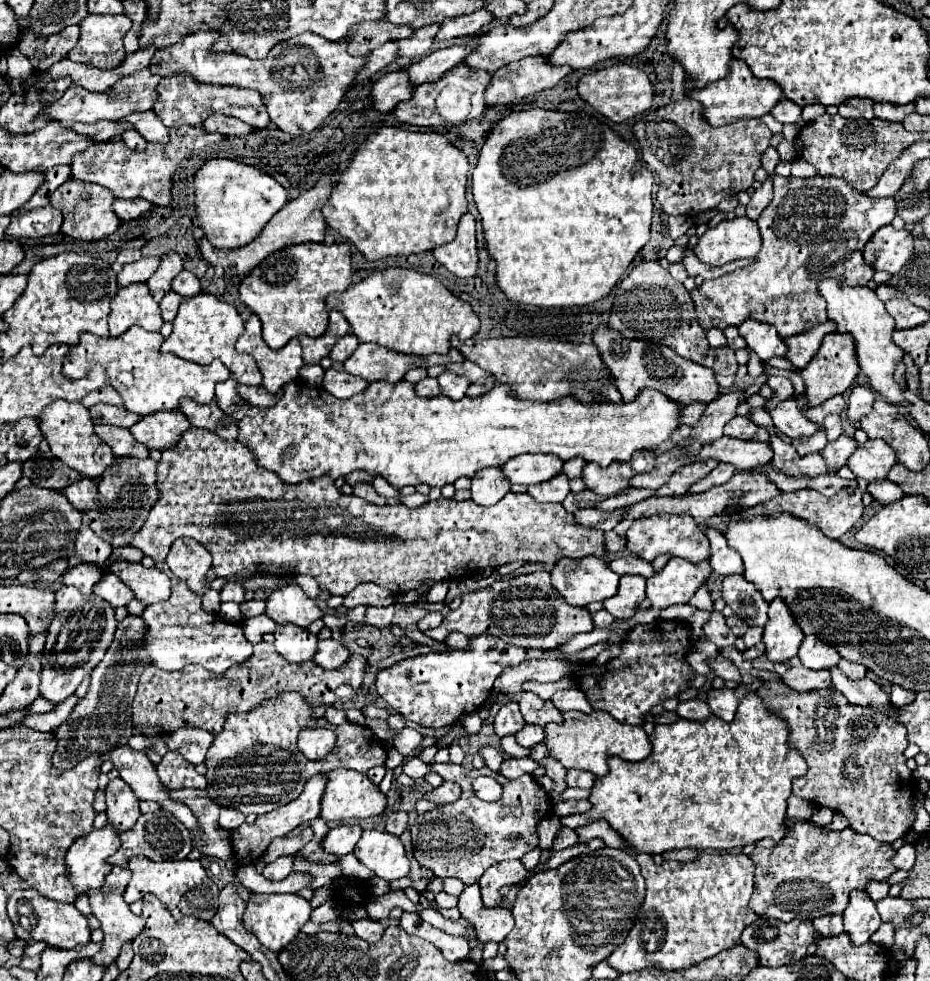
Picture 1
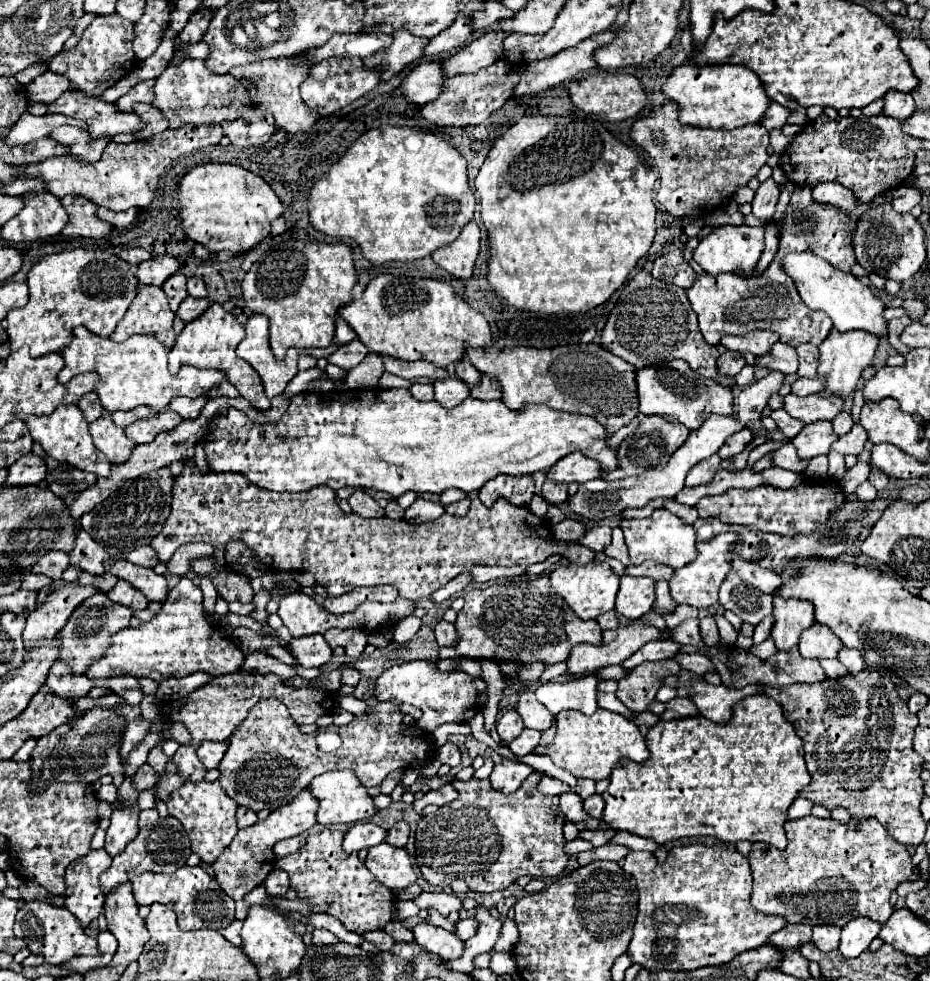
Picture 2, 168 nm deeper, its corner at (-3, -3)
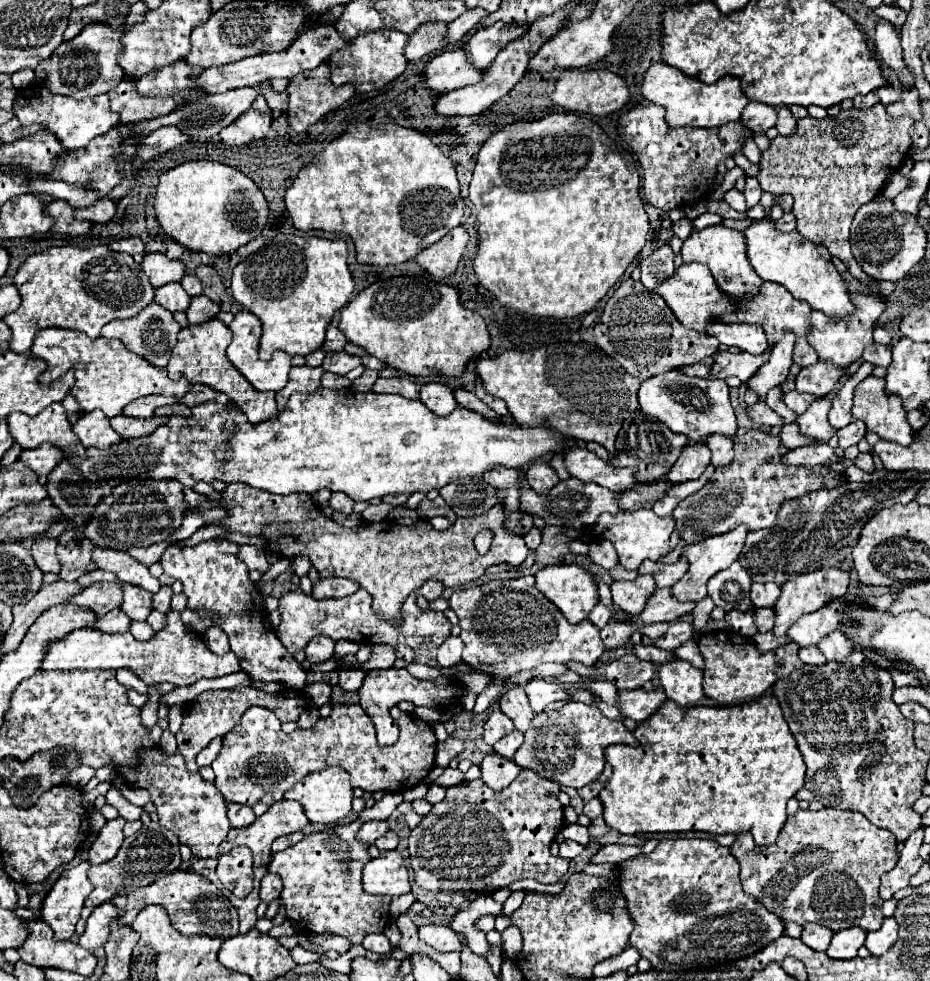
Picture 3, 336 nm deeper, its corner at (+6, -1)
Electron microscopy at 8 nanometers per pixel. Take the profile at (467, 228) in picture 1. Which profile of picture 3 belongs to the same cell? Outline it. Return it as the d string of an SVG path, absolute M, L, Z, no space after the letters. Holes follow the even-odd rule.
M456 226L450 230L440 242L422 250L414 260L422 266L428 274L436 278L446 278L456 272L456 266L462 258L462 252L468 244L468 232L464 226Z

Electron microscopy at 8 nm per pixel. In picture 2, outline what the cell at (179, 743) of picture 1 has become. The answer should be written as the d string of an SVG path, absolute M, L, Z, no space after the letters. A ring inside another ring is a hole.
M205 740L205 742L197 748L197 756L199 756L199 760L203 762L203 766L211 770L211 768L217 768L217 766L219 766L225 750L227 750L227 742L221 744L221 742Z

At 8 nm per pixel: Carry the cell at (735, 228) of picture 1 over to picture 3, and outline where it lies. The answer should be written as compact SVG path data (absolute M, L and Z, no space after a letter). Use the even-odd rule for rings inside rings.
M722 224L716 226L708 226L704 230L694 230L682 244L682 260L684 264L690 262L700 262L706 264L718 284L718 288L728 294L730 298L736 298L736 302L744 302L750 300L754 296L760 294L760 286L764 284L764 280L754 272L754 268L748 264L746 258L746 244L742 238L740 230L732 230L726 228Z

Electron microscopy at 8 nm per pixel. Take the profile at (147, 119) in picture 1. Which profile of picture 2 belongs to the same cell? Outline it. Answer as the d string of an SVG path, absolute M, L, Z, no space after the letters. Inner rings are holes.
M81 92L61 94L53 104L49 104L49 114L53 112L85 120L93 138L115 136L121 132L135 134L143 128L143 122L137 114L119 112L115 104L107 104L99 98L89 98Z

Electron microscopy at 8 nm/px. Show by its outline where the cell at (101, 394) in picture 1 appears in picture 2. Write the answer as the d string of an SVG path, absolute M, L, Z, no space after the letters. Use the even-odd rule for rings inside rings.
M89 392L85 394L85 398L81 398L81 402L77 404L85 416L85 420L91 424L95 418L99 418L101 414L105 414L105 408L101 406L99 398L97 398L97 392Z

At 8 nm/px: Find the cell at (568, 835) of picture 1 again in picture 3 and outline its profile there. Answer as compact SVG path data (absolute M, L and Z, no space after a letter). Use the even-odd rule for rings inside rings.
M566 840L566 842L562 842L562 844L560 844L560 856L562 856L562 858L572 860L572 858L580 856L582 852L584 852L584 846L582 846L582 844L578 844L578 842Z

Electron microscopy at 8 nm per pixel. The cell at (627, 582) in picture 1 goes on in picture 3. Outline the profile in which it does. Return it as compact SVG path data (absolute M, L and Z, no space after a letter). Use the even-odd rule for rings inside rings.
M638 576L632 582L614 582L612 586L612 600L628 614L640 614L654 594L656 584L652 576Z

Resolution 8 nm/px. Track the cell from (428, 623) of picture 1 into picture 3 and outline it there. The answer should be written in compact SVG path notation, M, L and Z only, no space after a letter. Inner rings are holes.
M450 636L450 640L438 648L438 666L450 668L458 664L462 660L460 654L462 654L462 640L458 636Z

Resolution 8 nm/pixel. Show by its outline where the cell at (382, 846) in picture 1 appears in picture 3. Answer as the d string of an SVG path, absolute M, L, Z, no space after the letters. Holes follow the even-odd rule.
M398 850L382 852L380 858L370 860L364 866L364 892L368 894L388 894L402 896L412 890L408 868Z

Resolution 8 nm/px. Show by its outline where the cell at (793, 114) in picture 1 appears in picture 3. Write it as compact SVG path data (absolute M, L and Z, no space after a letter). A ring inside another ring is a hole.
M750 102L744 108L740 122L752 132L766 132L768 128L772 128L776 124L776 110L770 108L768 104Z

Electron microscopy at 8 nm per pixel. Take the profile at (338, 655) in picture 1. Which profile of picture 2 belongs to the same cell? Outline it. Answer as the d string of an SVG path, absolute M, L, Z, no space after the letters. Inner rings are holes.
M339 664L337 670L341 672L341 682L343 682L343 684L357 686L357 682L359 682L359 672L357 672L355 668L351 668L349 664Z

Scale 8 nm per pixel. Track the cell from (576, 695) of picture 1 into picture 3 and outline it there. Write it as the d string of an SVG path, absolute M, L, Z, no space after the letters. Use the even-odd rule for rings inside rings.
M534 678L526 684L526 694L530 700L530 706L534 712L542 712L550 702L556 700L568 700L570 696L566 694L566 690L562 688L560 682L554 680L542 680L542 678Z

